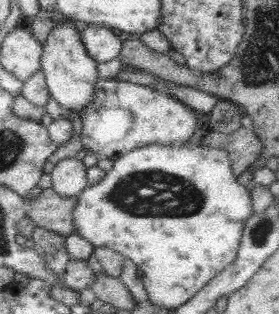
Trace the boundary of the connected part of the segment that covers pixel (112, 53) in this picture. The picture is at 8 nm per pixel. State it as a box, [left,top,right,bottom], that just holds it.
[83,24,124,62]

